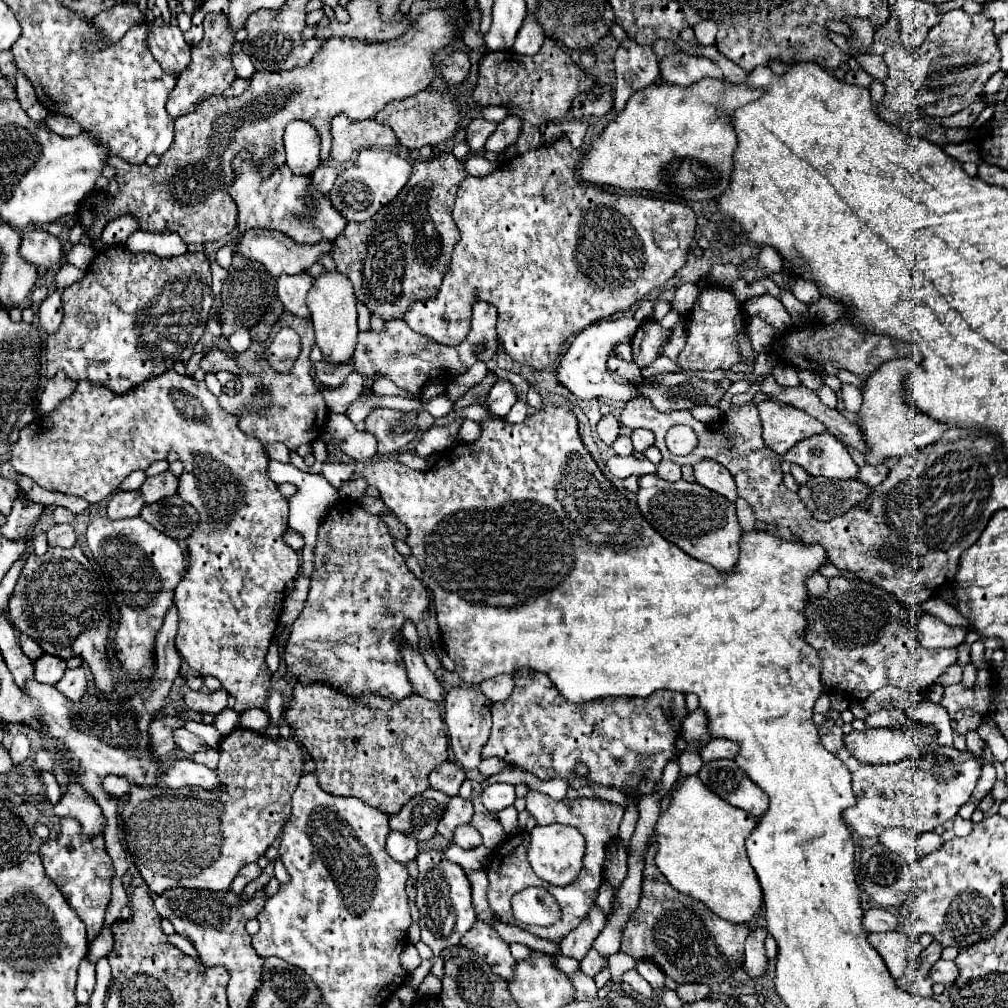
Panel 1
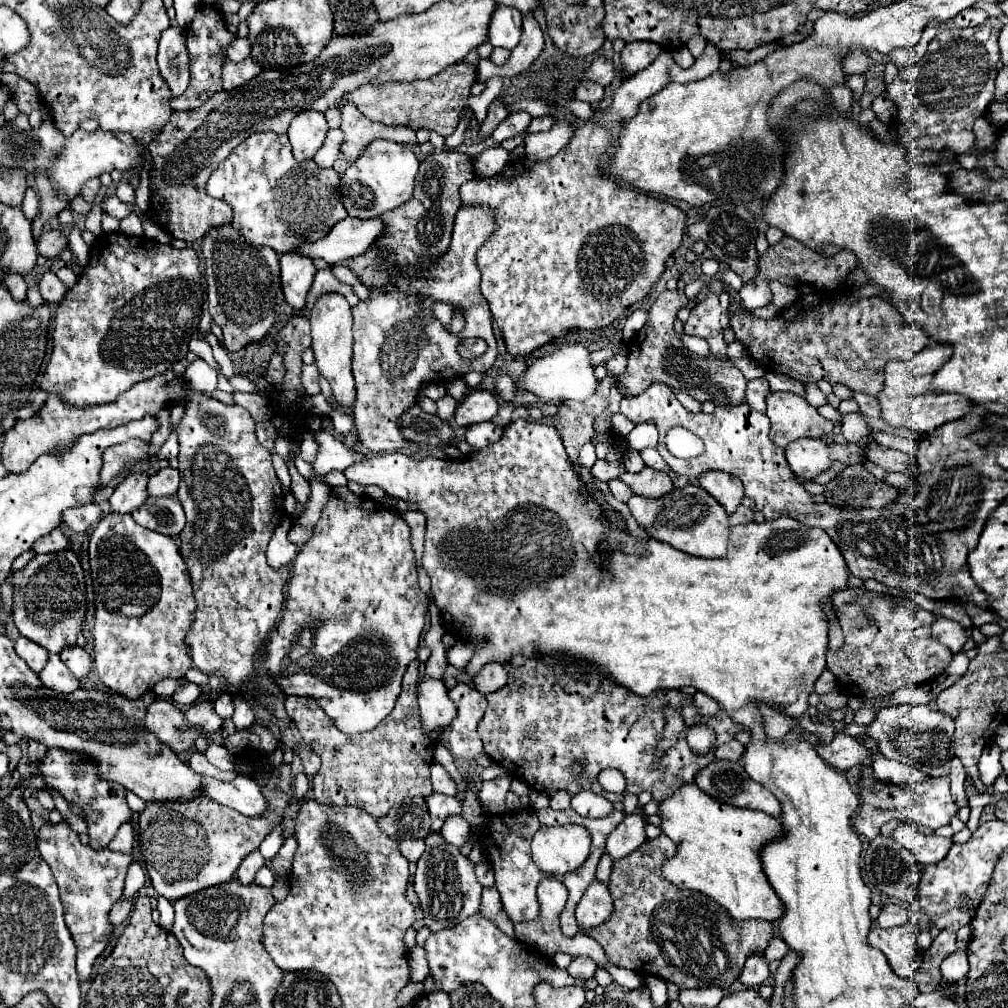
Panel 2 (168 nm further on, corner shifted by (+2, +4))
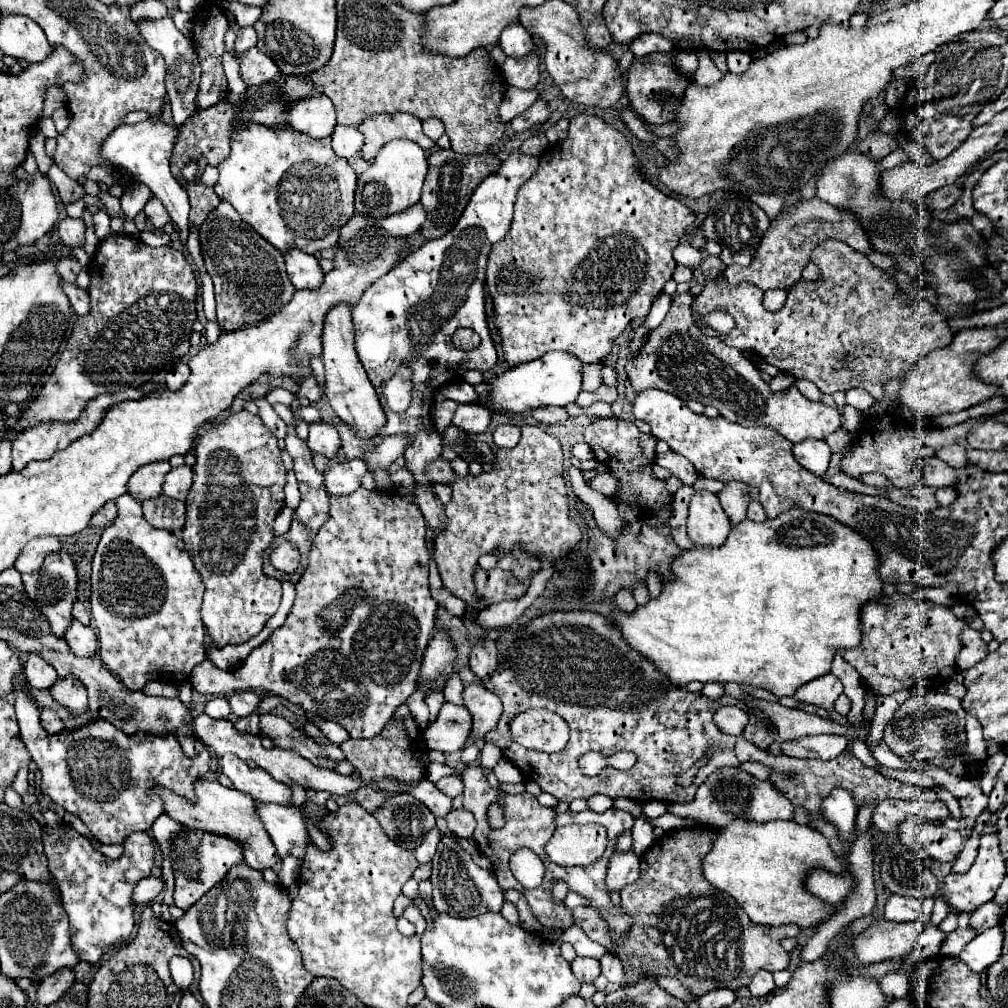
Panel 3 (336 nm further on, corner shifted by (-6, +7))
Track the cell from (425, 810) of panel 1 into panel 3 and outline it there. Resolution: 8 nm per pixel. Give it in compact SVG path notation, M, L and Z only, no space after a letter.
M411 794L391 796L375 814L373 814L385 834L397 842L401 848L417 848L425 834L435 828L435 816Z

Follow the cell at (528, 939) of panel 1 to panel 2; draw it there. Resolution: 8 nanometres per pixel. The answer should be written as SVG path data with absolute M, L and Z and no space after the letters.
M547 877L539 883L537 887L537 895L539 895L539 917L535 921L527 921L527 923L517 923L515 925L515 937L519 941L525 941L529 945L535 945L539 951L547 953L547 955L555 955L555 953L567 953L571 957L591 957L597 963L607 963L607 957L603 957L603 949L599 949L599 943L593 941L587 935L575 935L575 937L567 937L561 933L559 929L559 915L565 909L567 903L567 887L555 879L555 877Z

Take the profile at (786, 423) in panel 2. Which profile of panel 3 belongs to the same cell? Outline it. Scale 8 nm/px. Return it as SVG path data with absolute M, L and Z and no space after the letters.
M691 292L677 294L665 322L649 332L649 340L639 356L625 366L627 378L637 394L649 388L659 388L681 400L697 400L705 406L715 406L719 414L731 422L743 426L771 426L793 444L807 438L825 440L831 432L841 428L841 416L835 408L807 400L797 386L789 386L789 390L783 392L771 392L757 368L737 348L727 346L719 338L701 334L691 318L693 300L695 296Z

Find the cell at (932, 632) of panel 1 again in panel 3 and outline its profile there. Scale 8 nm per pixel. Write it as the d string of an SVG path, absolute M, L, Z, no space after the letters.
M969 626L963 628L963 632L959 636L961 636L963 646L961 646L961 652L957 654L957 666L967 670L987 656L987 644L981 640L979 632Z

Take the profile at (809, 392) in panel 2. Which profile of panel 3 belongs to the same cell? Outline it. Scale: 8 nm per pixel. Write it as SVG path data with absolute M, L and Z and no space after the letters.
M795 380L795 386L801 390L801 394L809 400L821 400L823 392L811 382L811 380Z

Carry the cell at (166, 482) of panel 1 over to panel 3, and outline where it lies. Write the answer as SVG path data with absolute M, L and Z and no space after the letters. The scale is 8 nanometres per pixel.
M177 466L173 468L167 476L165 476L165 482L163 482L163 494L169 496L169 498L175 498L175 500L185 500L189 488L191 488L191 482L193 482L193 472L189 466Z

